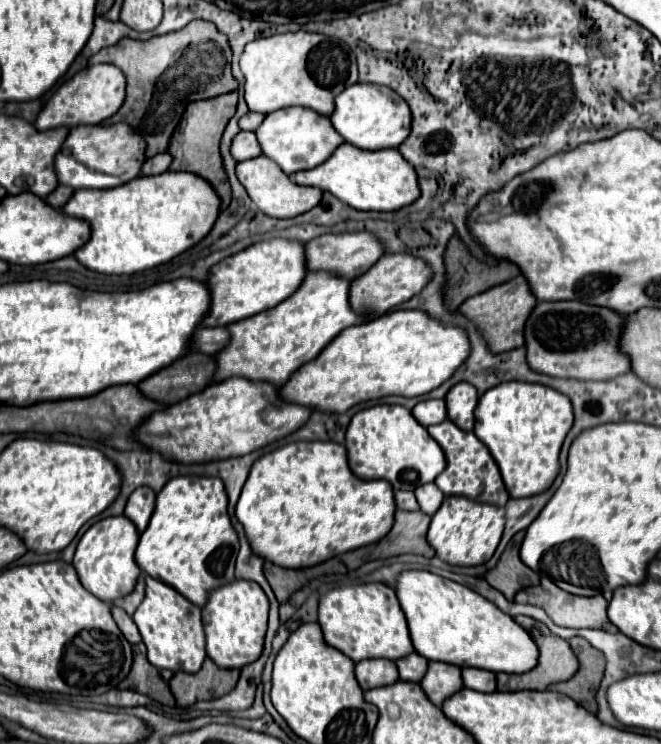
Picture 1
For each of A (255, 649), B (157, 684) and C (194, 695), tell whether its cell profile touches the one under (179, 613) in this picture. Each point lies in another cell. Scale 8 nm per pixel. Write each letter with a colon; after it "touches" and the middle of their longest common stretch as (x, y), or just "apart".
A: touches (203, 632)
B: touches (152, 664)
C: touches (192, 672)

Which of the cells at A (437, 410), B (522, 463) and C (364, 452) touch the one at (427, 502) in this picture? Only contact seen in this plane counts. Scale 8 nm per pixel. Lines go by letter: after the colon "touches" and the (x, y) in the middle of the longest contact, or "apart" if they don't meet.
A: apart
B: apart
C: touches (423, 483)

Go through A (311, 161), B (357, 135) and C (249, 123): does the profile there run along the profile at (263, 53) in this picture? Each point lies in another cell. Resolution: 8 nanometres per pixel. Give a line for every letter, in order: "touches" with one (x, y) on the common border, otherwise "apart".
A: touches (299, 105)
B: touches (340, 93)
C: touches (257, 112)

